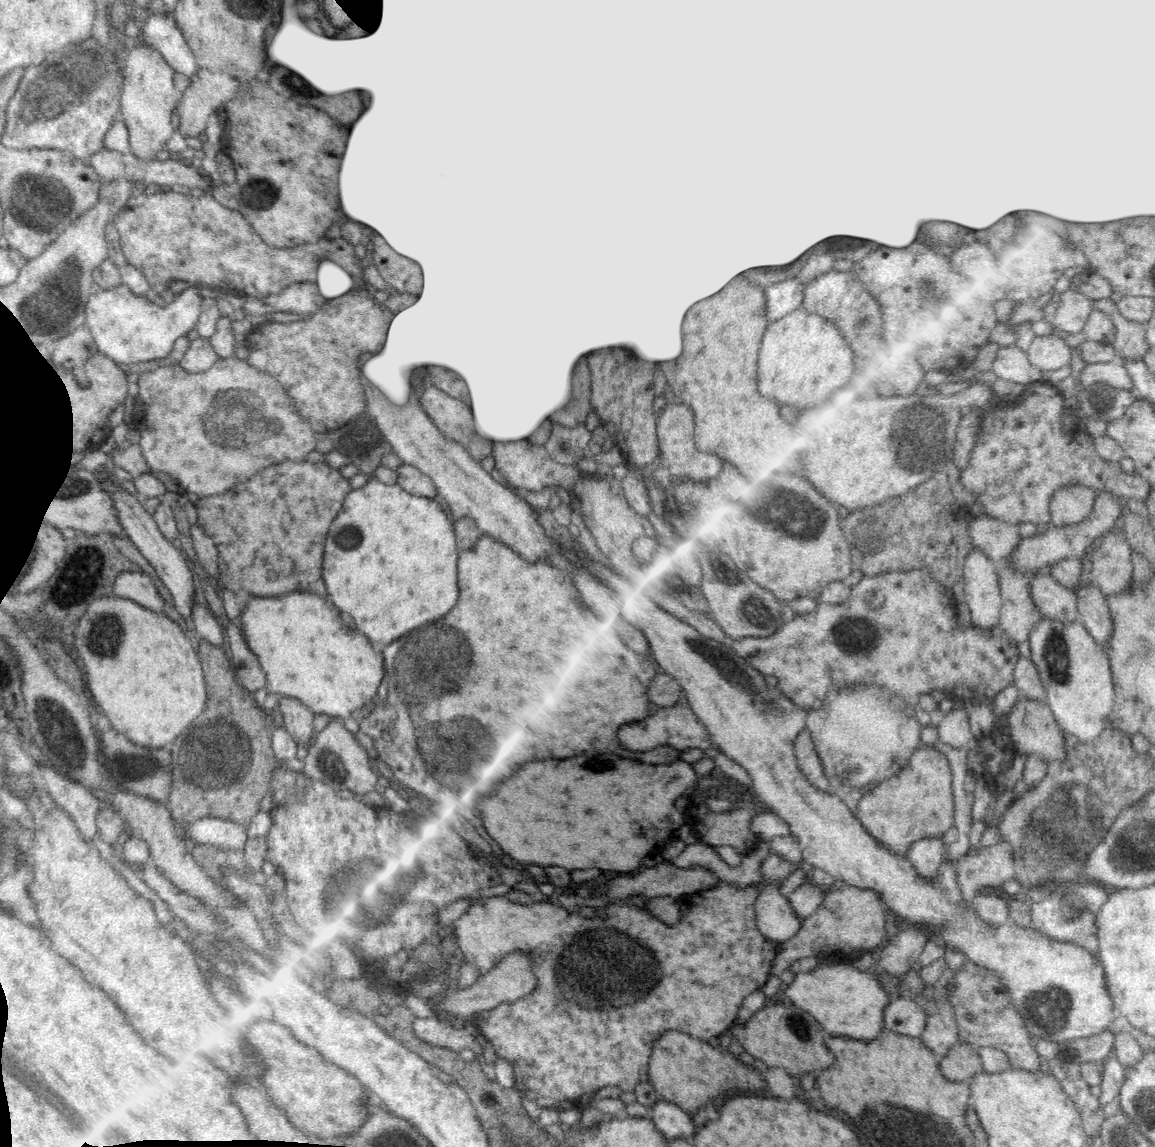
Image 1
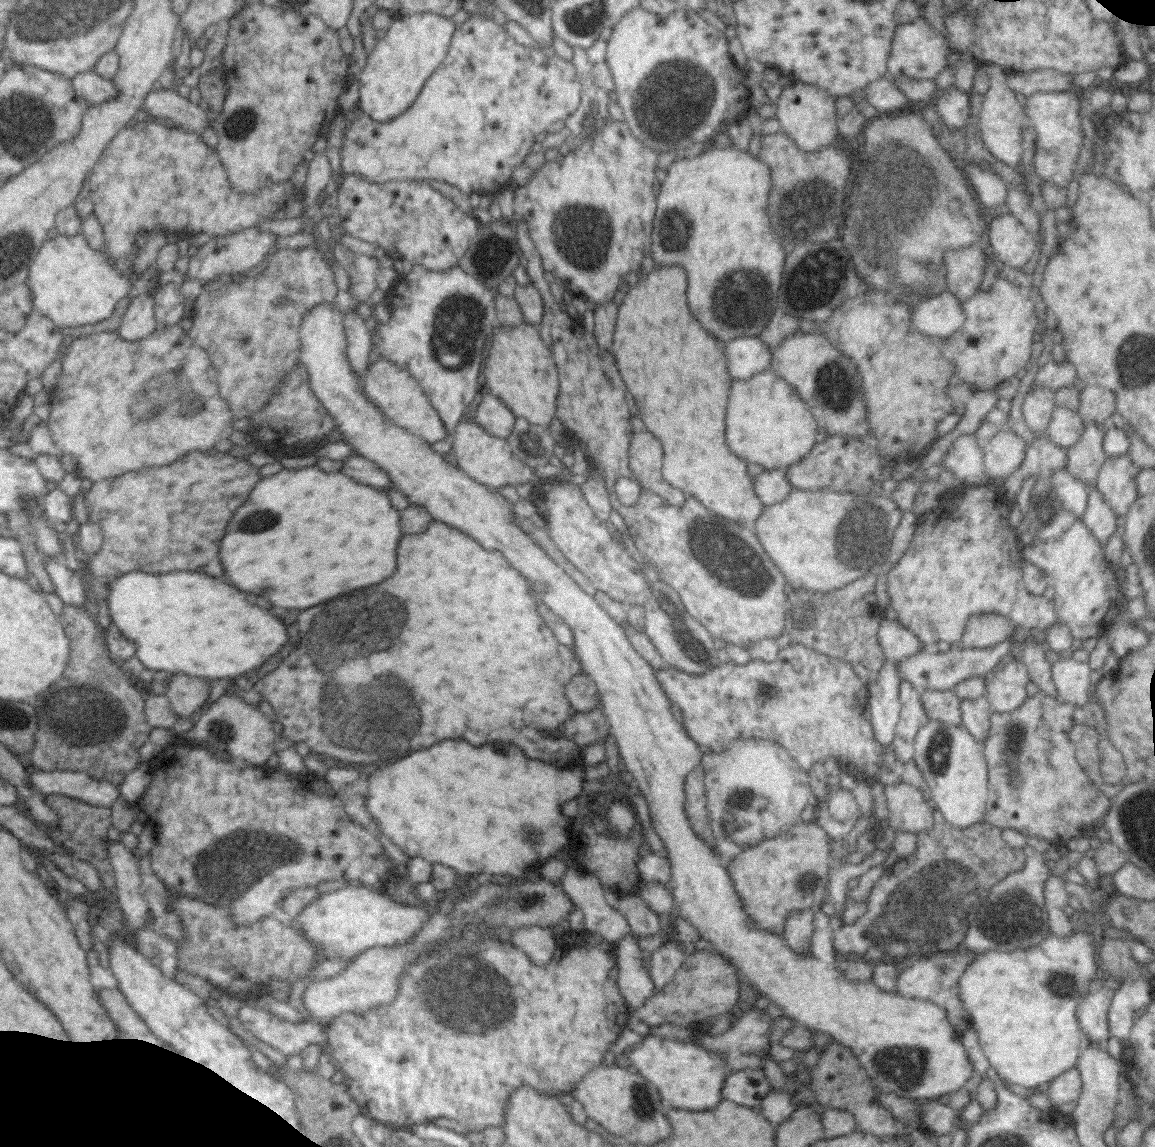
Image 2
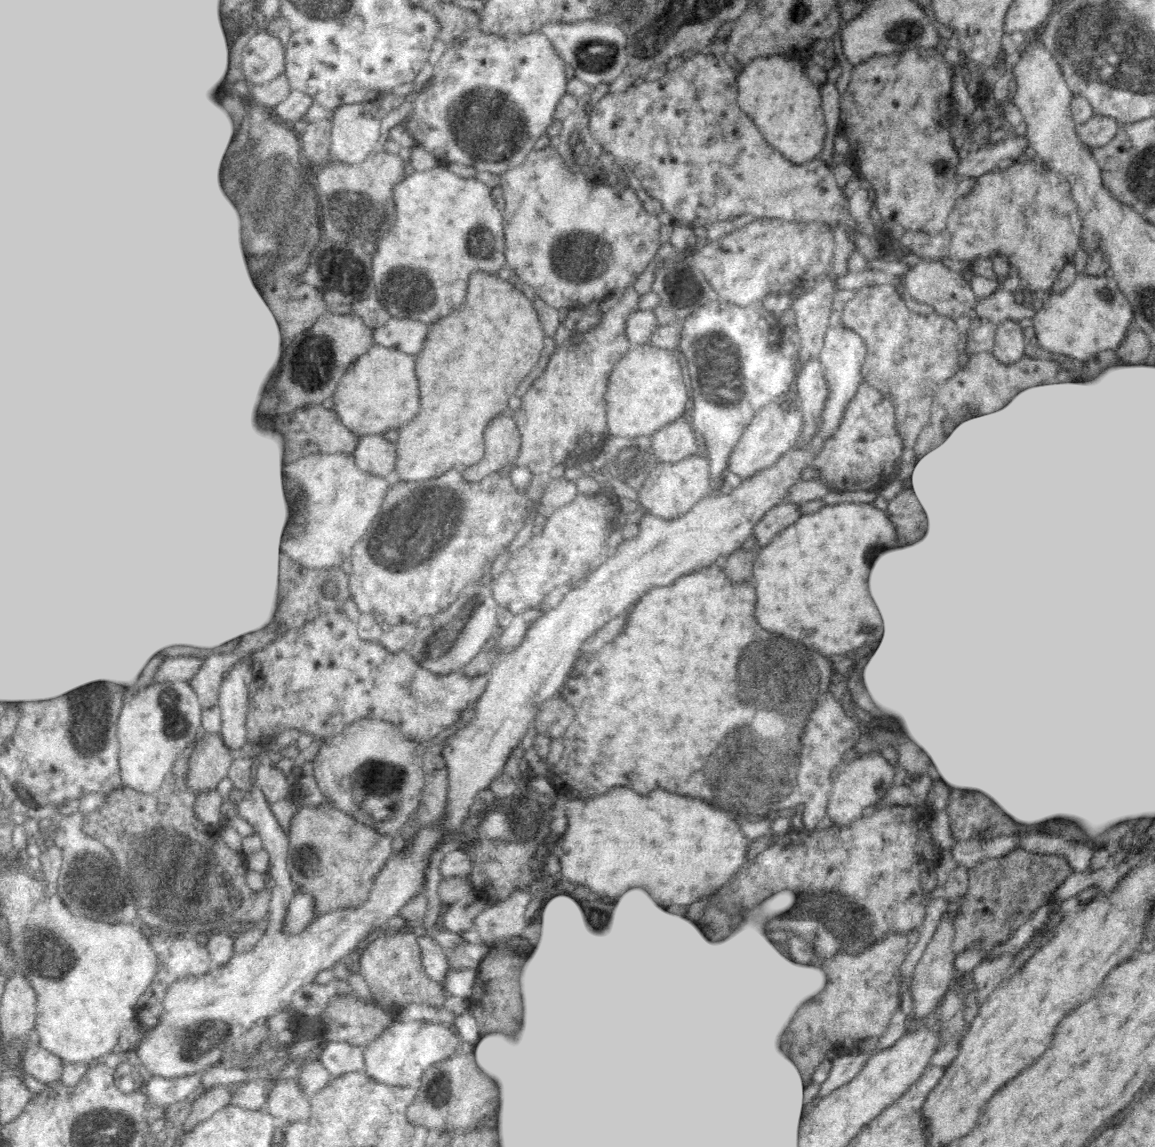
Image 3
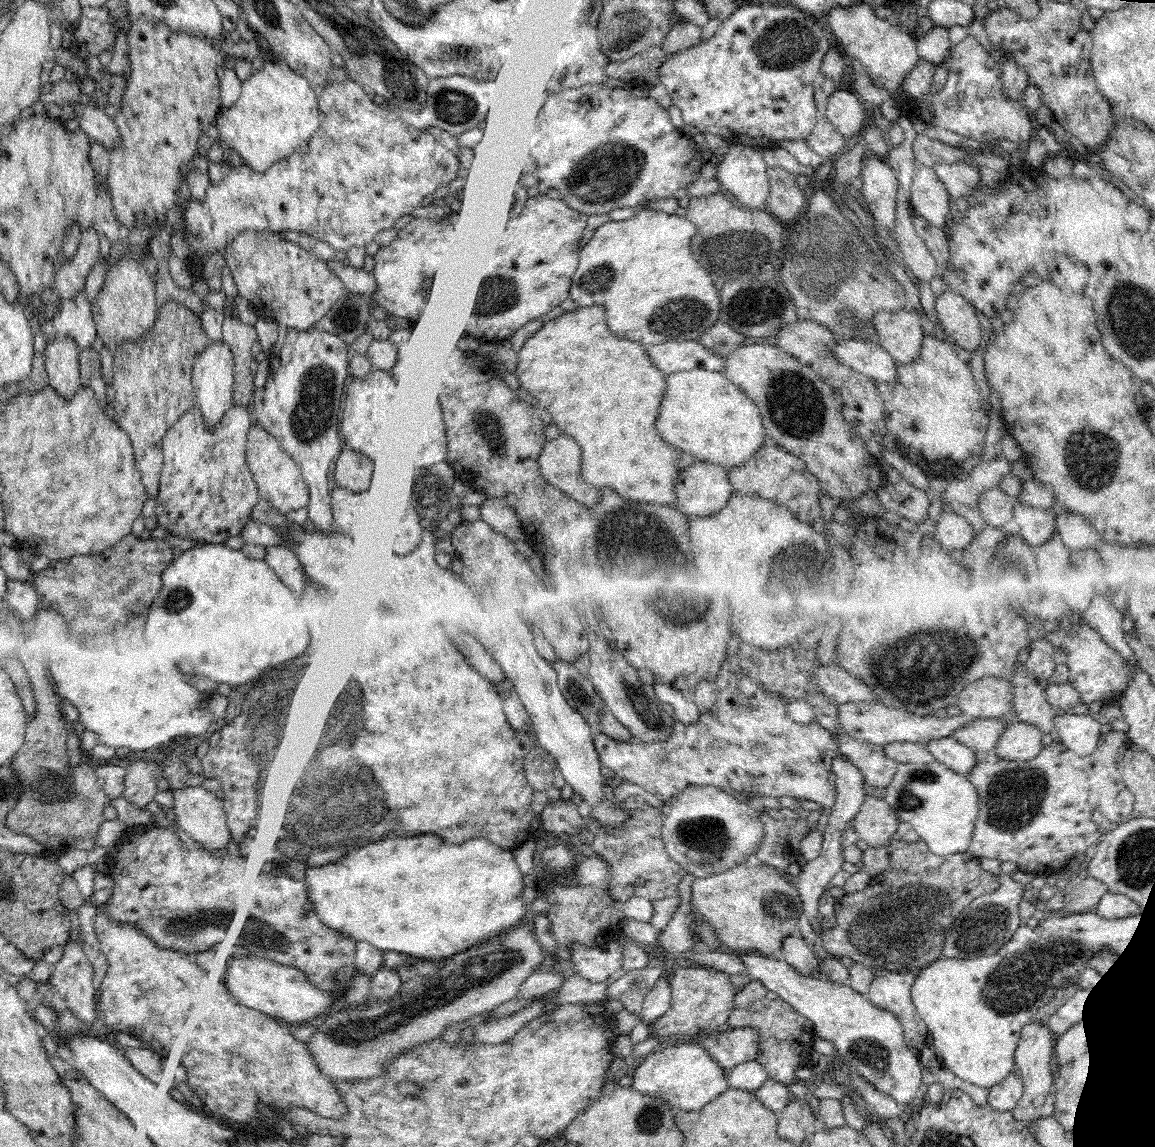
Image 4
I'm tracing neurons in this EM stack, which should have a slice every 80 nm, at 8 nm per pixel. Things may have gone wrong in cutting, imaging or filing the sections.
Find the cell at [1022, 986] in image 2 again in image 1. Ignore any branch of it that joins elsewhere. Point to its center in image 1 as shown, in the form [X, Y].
[1150, 941]

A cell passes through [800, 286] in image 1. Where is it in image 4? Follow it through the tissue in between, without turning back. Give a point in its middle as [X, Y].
[672, 356]

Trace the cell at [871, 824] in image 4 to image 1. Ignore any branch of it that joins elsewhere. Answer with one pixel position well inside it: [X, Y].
[1033, 727]

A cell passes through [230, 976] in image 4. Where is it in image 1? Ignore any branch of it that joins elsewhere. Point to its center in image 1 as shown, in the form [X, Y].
[563, 1045]

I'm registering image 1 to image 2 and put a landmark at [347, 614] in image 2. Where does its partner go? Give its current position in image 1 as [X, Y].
[416, 648]

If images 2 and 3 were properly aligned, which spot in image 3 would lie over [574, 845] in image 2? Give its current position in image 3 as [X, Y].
[538, 860]

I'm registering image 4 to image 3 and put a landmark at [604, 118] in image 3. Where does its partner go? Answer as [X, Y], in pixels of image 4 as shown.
[450, 163]

